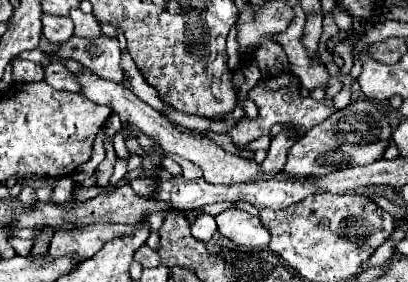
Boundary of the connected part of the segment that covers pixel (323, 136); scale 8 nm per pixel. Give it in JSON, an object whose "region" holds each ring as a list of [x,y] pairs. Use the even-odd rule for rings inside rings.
{"region":[[[360,98],[350,102],[346,108],[330,114],[322,124],[310,128],[290,150],[284,166],[284,174],[290,176],[324,176],[342,168],[370,164],[384,158],[386,148],[392,140],[392,124],[386,108],[376,106],[374,100]]]}

